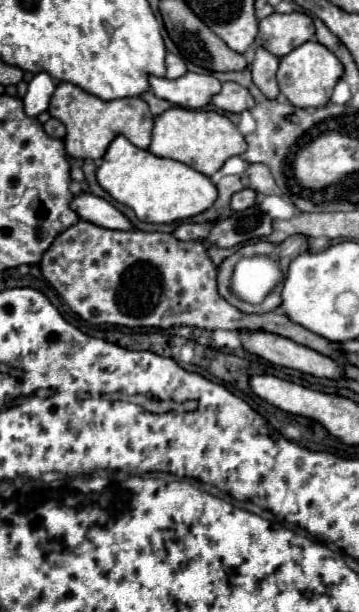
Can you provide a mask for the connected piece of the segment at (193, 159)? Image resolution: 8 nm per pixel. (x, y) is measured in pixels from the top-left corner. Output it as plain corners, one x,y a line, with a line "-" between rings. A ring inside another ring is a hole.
170,107
168,111
156,117
152,129
152,143
148,151
152,151
156,157
168,157
186,163
188,167
210,177
224,165
226,159
234,155
242,155
246,151
246,141
244,135
238,131
238,127
222,113

